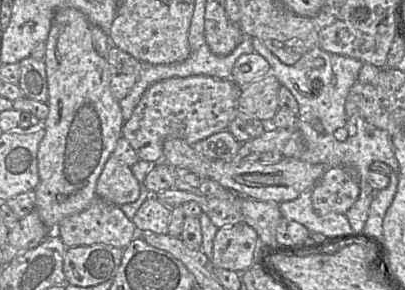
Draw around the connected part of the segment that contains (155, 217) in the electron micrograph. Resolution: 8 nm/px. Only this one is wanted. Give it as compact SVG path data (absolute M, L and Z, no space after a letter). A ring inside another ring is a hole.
M154 196L149 197L131 219L136 228L144 233L168 234L171 209Z

